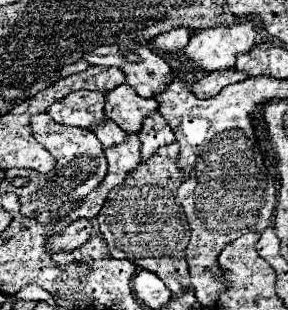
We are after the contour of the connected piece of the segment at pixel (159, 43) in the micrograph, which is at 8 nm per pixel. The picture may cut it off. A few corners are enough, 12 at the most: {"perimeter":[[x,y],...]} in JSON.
{"perimeter":[[190,29],[166,31],[152,41],[162,53],[188,45]]}

